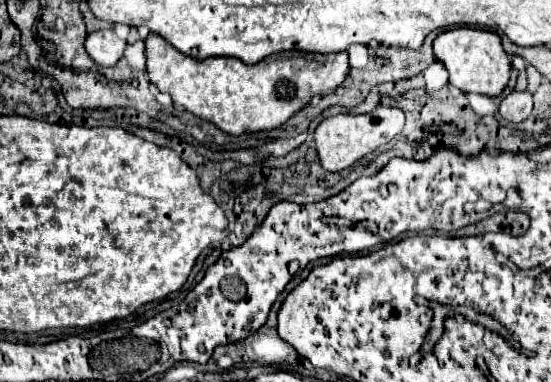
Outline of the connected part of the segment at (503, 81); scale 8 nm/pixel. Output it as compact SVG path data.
M451 28L433 40L435 58L447 68L449 82L461 92L477 92L499 96L509 82L509 56L501 46L501 38L485 28Z

